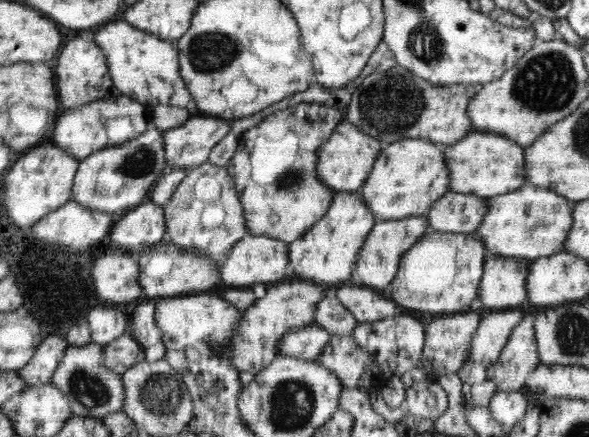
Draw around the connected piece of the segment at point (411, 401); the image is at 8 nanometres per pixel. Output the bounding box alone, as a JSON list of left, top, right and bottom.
[403,378,448,419]

